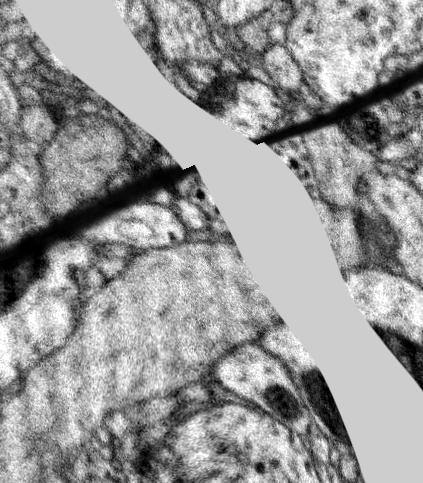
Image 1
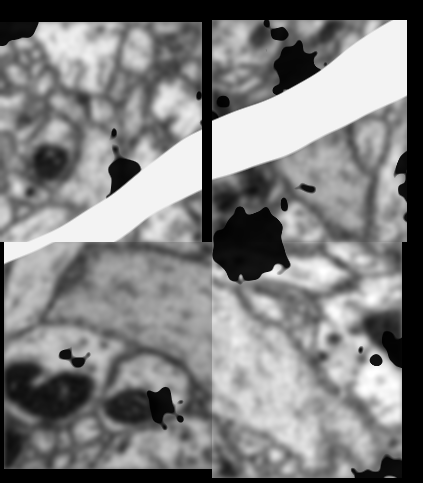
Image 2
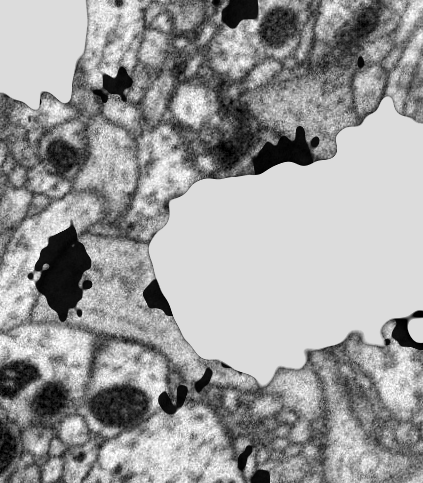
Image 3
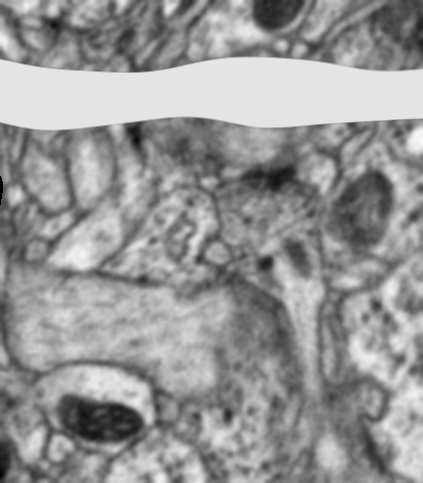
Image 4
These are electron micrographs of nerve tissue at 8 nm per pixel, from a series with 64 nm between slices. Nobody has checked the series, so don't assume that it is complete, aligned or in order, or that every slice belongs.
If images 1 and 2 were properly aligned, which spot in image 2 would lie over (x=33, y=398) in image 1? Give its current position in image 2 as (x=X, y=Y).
(x=354, y=432)

